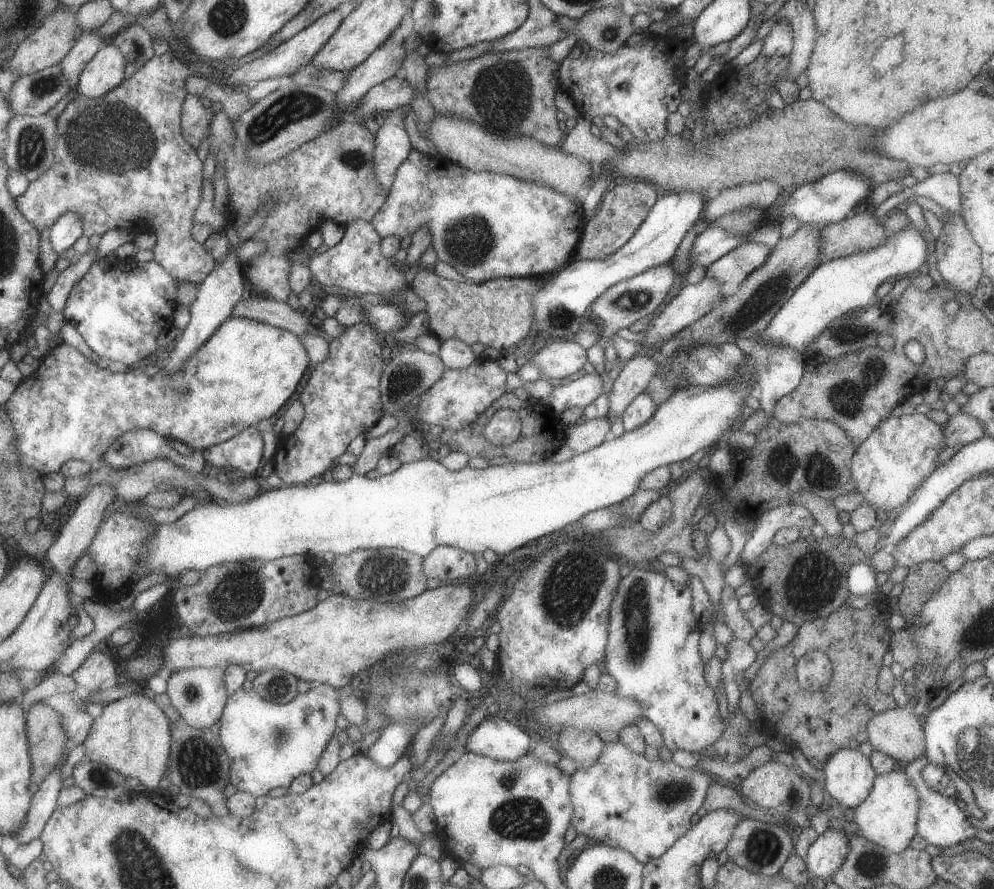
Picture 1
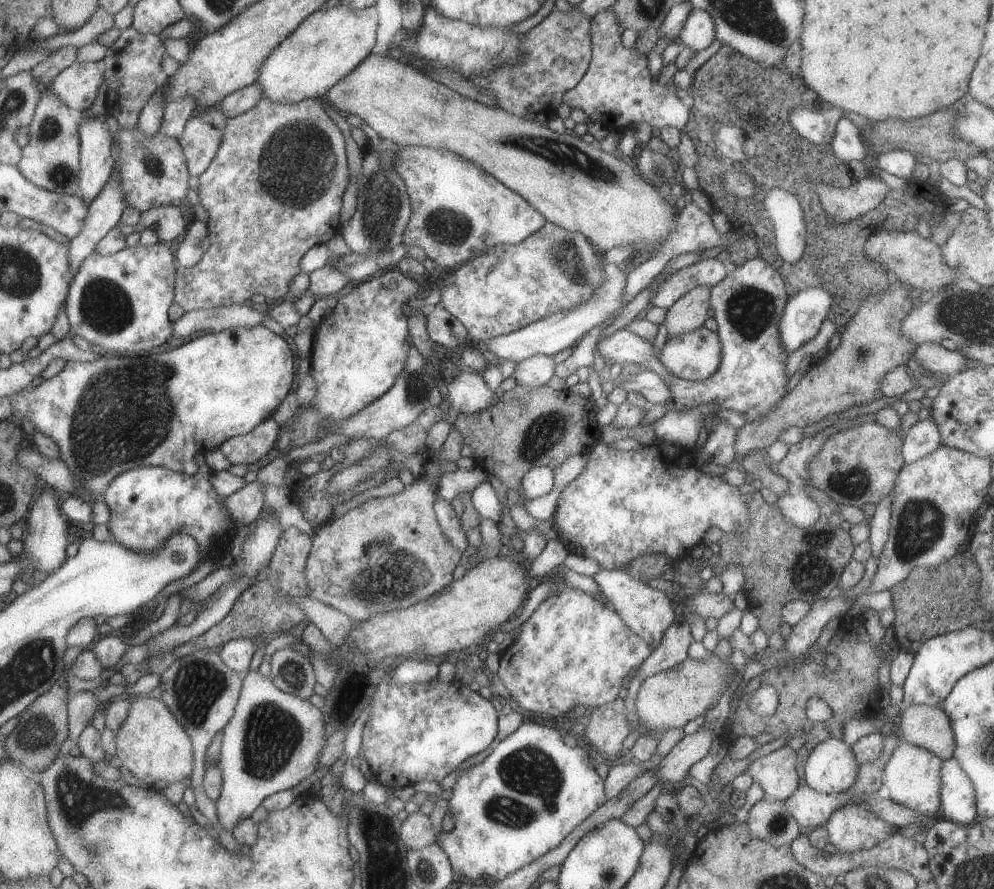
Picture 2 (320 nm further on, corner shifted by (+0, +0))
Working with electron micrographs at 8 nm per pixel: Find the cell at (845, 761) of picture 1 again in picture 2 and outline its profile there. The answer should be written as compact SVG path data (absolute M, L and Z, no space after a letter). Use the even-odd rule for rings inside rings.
M842 739L820 741L808 753L803 778L812 790L825 795L838 794L857 780L859 763Z

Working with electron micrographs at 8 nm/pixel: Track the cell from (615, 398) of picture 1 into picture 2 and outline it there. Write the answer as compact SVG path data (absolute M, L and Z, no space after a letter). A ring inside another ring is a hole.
M707 286L693 288L667 308L664 320L667 339L683 336L703 325L708 318L707 310L710 309L709 290Z

